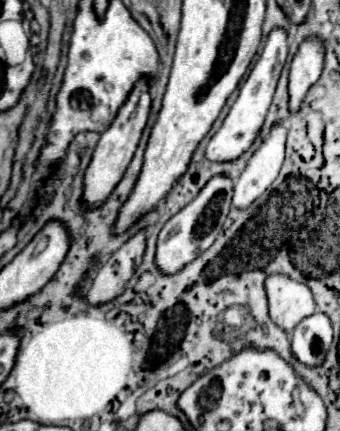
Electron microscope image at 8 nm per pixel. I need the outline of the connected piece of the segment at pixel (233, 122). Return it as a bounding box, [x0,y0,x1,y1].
[206,28,288,162]

